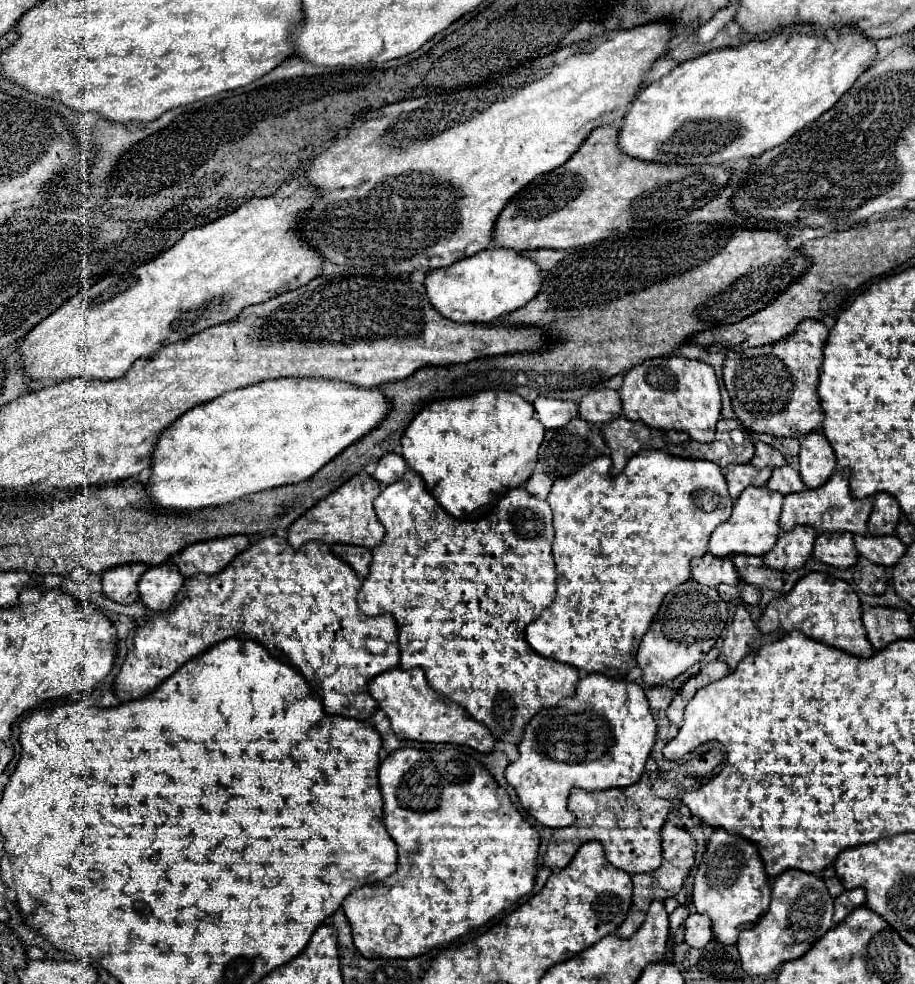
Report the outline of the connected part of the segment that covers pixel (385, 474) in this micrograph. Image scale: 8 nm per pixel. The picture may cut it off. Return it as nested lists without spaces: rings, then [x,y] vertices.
[[[388,453],[378,461],[378,467],[374,471],[374,477],[380,481],[380,485],[390,485],[398,481],[406,473],[406,461],[398,453]]]

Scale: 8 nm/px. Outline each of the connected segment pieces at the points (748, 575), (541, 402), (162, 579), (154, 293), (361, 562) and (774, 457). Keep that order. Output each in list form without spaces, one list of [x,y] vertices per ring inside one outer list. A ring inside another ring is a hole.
[[[736,555],[732,557],[732,563],[736,565],[736,571],[740,573],[740,579],[758,587],[758,589],[782,589],[782,573],[776,573],[774,569],[768,569],[760,557],[744,557]]]
[[[538,397],[534,401],[534,409],[540,423],[546,429],[566,427],[568,421],[578,415],[578,405],[574,401],[562,401],[562,399],[550,399],[550,397]]]
[[[164,563],[158,567],[150,567],[138,585],[140,599],[150,611],[166,611],[176,593],[182,589],[184,577],[180,575],[178,567],[172,563]]]
[[[298,187],[290,197],[280,201],[274,197],[250,201],[230,215],[186,231],[176,245],[150,263],[124,275],[108,275],[90,289],[80,291],[50,317],[40,321],[28,333],[28,337],[22,337],[18,343],[16,351],[22,359],[24,377],[36,383],[50,379],[68,381],[76,377],[102,381],[118,379],[140,357],[150,357],[164,345],[186,339],[188,335],[194,335],[206,327],[232,321],[248,305],[264,303],[284,291],[306,285],[312,277],[320,275],[322,259],[314,249],[296,237],[296,219],[312,205],[314,199],[314,189]]]
[[[338,543],[338,545],[332,545],[332,553],[336,553],[338,557],[342,557],[358,573],[360,579],[364,579],[368,575],[368,567],[370,567],[370,561],[372,561],[370,549]]]
[[[756,443],[754,445],[754,457],[750,461],[756,469],[762,469],[762,467],[780,467],[786,463],[786,459],[782,457],[782,453],[778,449],[774,449],[772,445],[766,445],[766,443]]]

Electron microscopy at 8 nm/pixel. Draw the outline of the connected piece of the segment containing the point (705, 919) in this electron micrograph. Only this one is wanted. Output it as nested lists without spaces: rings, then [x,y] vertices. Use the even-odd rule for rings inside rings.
[[[692,913],[688,915],[686,923],[684,923],[684,941],[694,947],[694,949],[702,949],[704,945],[708,945],[712,939],[712,921],[708,915],[700,915],[700,913]]]

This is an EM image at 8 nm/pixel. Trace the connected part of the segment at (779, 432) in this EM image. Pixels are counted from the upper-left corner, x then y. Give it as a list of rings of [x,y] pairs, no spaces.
[[[804,321],[796,327],[792,335],[782,341],[746,349],[742,353],[728,353],[724,361],[724,385],[732,399],[732,409],[736,417],[746,425],[746,429],[756,433],[768,433],[774,437],[804,437],[810,431],[822,427],[824,411],[818,399],[818,369],[822,365],[822,347],[828,337],[828,327],[822,321]]]

